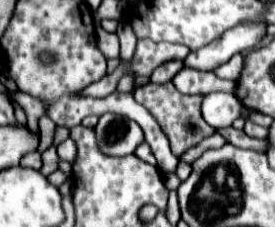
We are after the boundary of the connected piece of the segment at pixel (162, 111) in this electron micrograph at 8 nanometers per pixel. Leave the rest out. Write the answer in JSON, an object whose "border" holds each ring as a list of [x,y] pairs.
{"border":[[[171,81],[161,83],[161,85],[147,83],[147,85],[141,85],[141,87],[133,89],[131,93],[135,93],[135,101],[139,101],[159,121],[163,133],[169,139],[171,153],[175,157],[181,157],[183,151],[195,147],[199,143],[199,139],[205,139],[209,135],[209,133],[203,131],[203,117],[201,114],[203,95],[183,95],[175,89],[175,85]]]}

